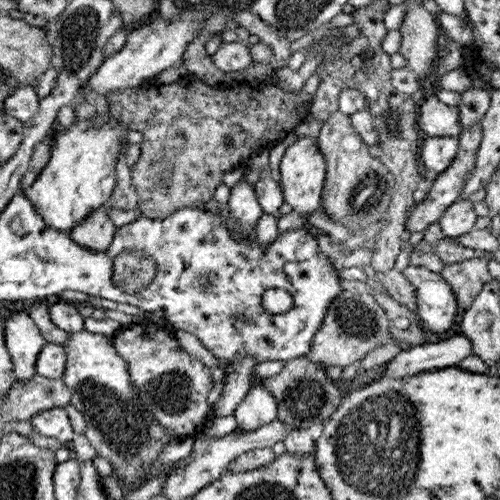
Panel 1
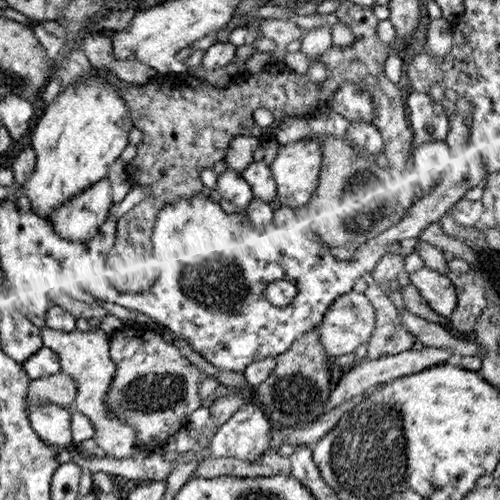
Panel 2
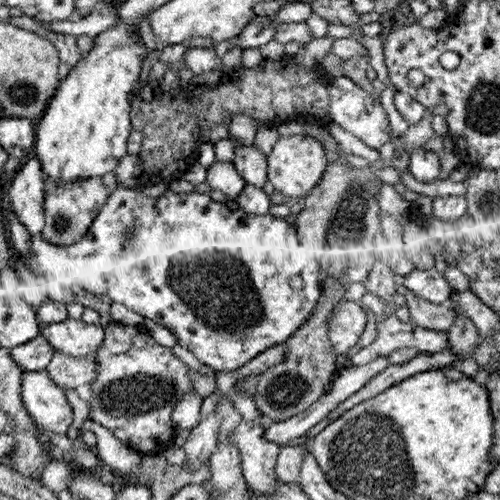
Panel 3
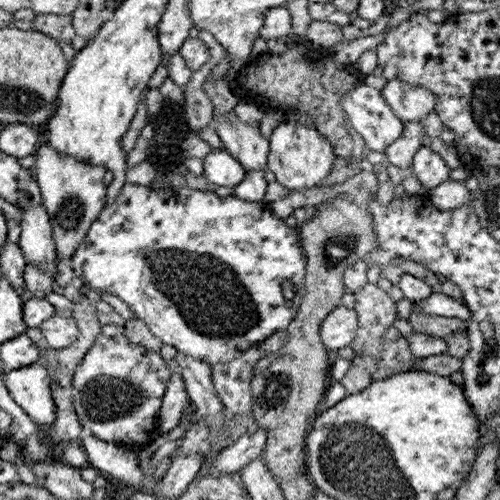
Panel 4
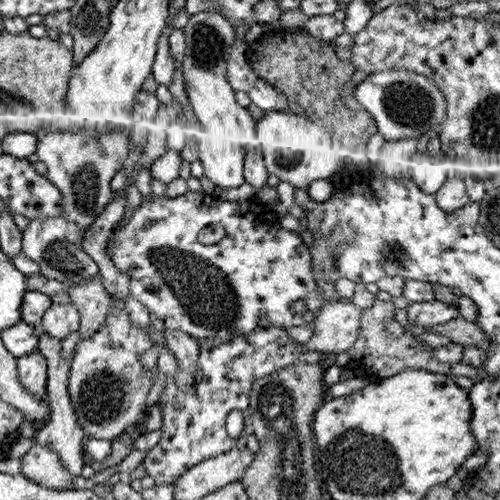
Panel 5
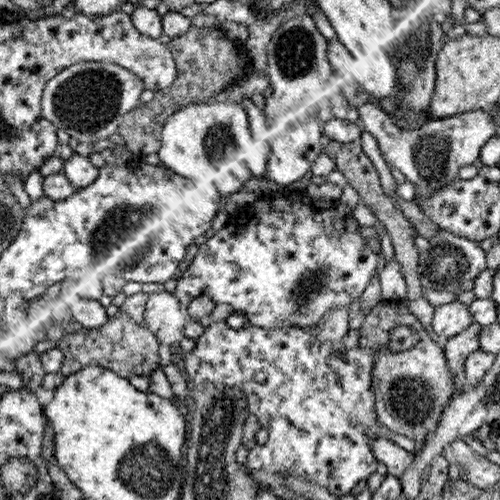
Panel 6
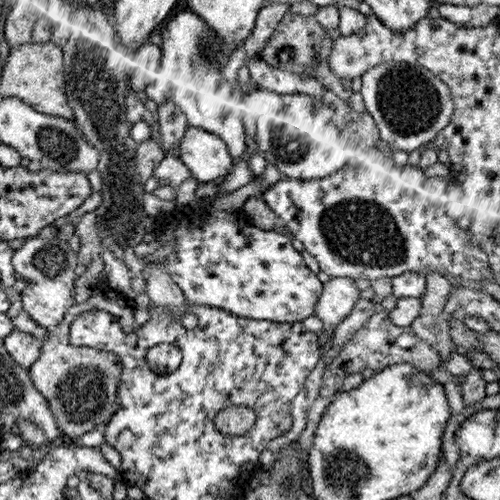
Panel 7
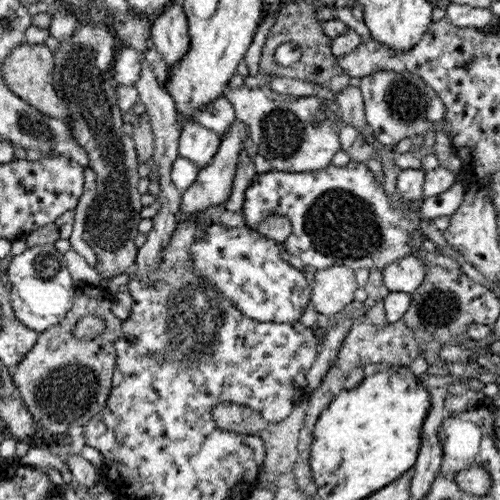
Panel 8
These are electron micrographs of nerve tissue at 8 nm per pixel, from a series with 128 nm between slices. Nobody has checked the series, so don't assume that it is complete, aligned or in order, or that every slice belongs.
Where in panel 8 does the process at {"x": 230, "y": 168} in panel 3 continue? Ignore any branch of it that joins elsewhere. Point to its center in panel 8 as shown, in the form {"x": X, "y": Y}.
{"x": 196, "y": 144}

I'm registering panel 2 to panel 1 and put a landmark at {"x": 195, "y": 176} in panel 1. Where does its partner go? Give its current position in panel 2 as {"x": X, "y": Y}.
{"x": 192, "y": 173}

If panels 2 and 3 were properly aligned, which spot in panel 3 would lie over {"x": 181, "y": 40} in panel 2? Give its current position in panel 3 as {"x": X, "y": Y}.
{"x": 179, "y": 41}

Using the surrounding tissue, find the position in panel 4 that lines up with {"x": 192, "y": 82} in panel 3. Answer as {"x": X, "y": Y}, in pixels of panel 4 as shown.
{"x": 198, "y": 81}

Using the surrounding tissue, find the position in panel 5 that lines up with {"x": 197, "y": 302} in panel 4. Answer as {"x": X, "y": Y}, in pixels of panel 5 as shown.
{"x": 203, "y": 300}

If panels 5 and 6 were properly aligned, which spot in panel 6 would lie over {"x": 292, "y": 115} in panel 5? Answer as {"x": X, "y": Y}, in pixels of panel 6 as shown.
{"x": 205, "y": 116}

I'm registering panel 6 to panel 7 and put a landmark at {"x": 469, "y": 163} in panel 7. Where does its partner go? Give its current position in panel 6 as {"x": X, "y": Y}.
{"x": 27, "y": 157}

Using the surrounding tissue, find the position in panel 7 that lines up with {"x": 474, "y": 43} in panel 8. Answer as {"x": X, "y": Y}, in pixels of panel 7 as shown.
{"x": 473, "y": 42}

